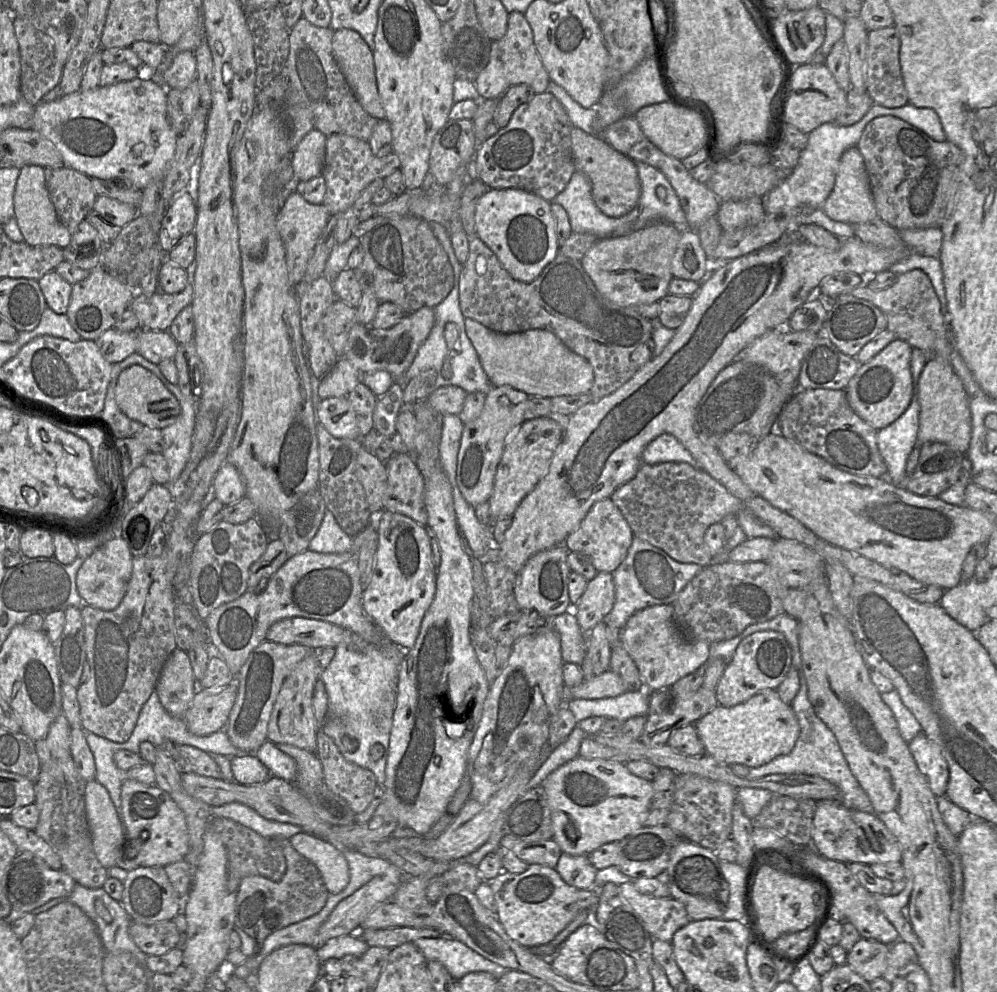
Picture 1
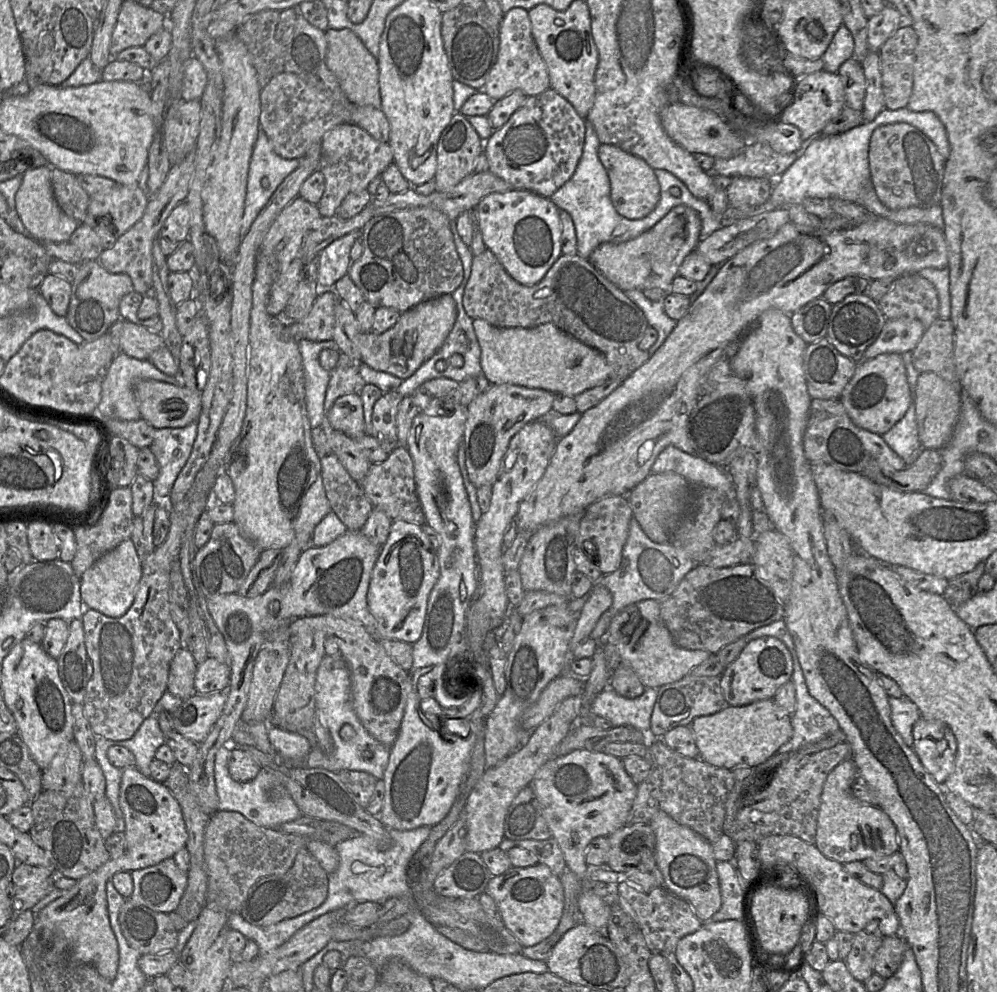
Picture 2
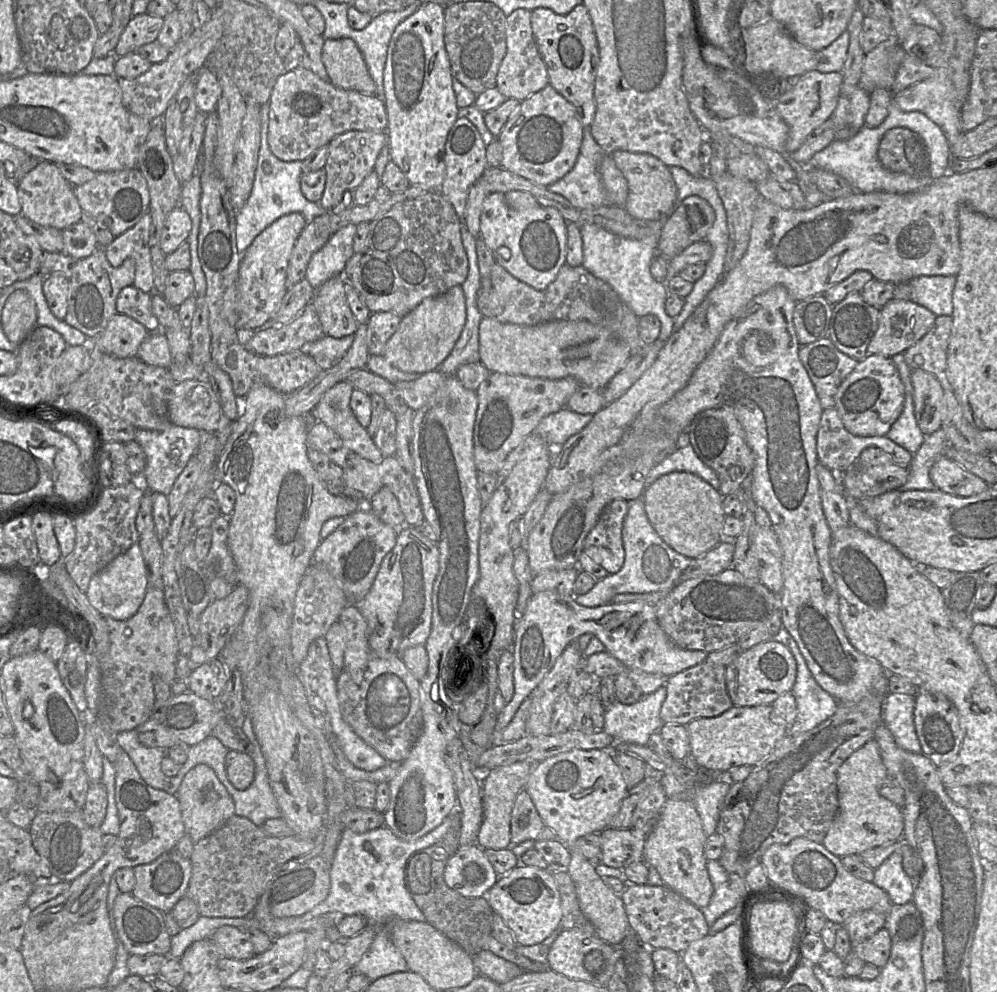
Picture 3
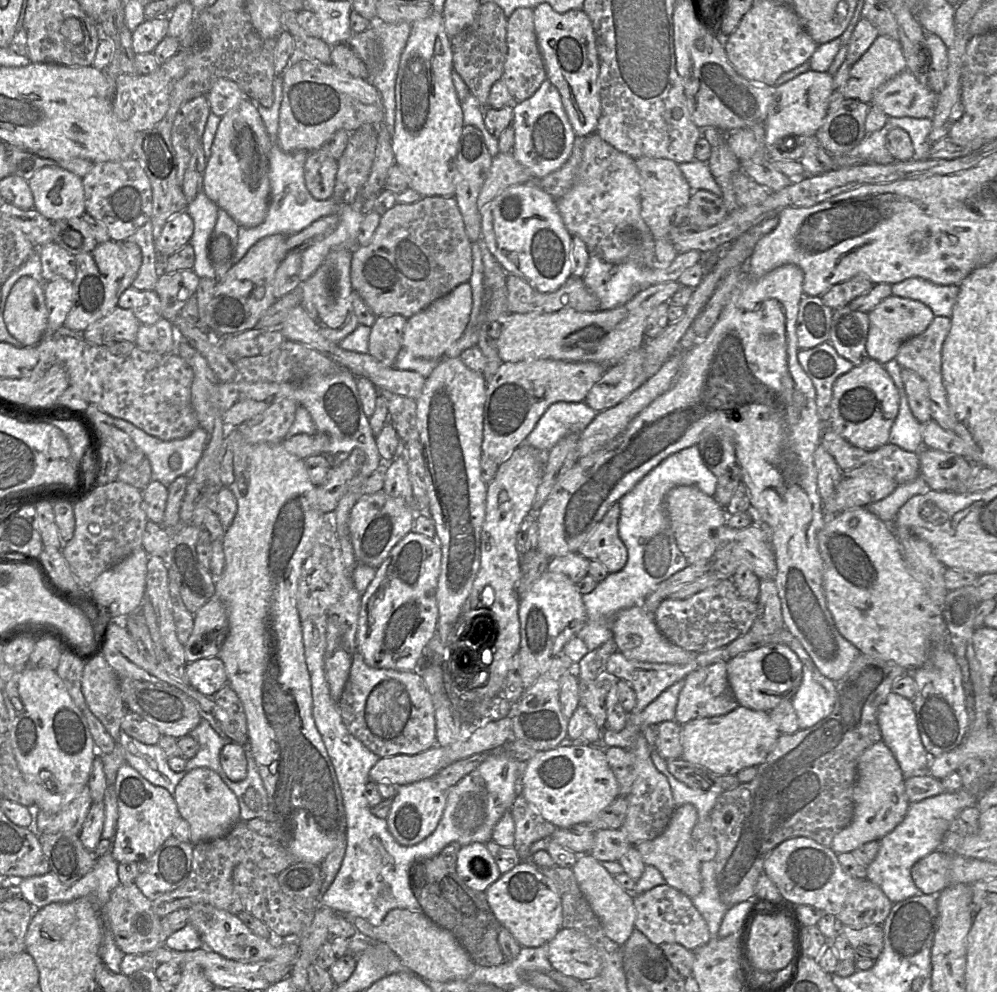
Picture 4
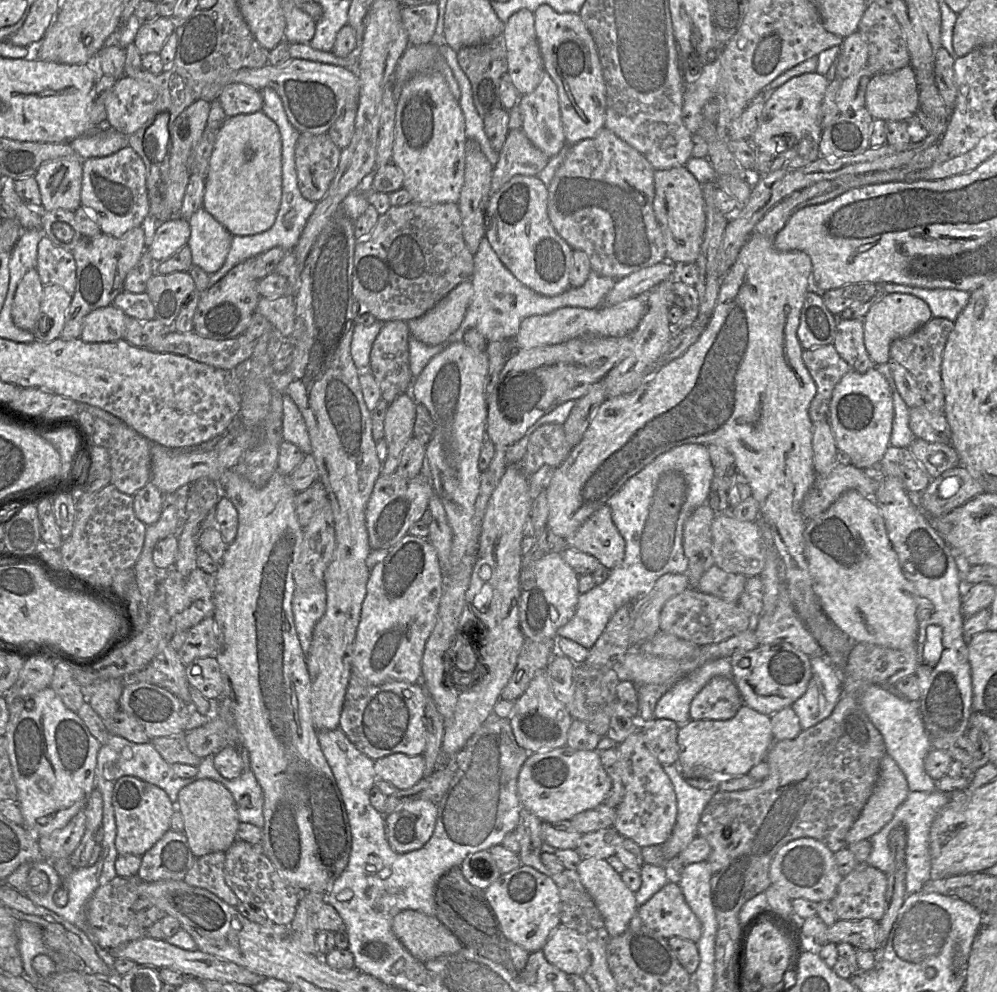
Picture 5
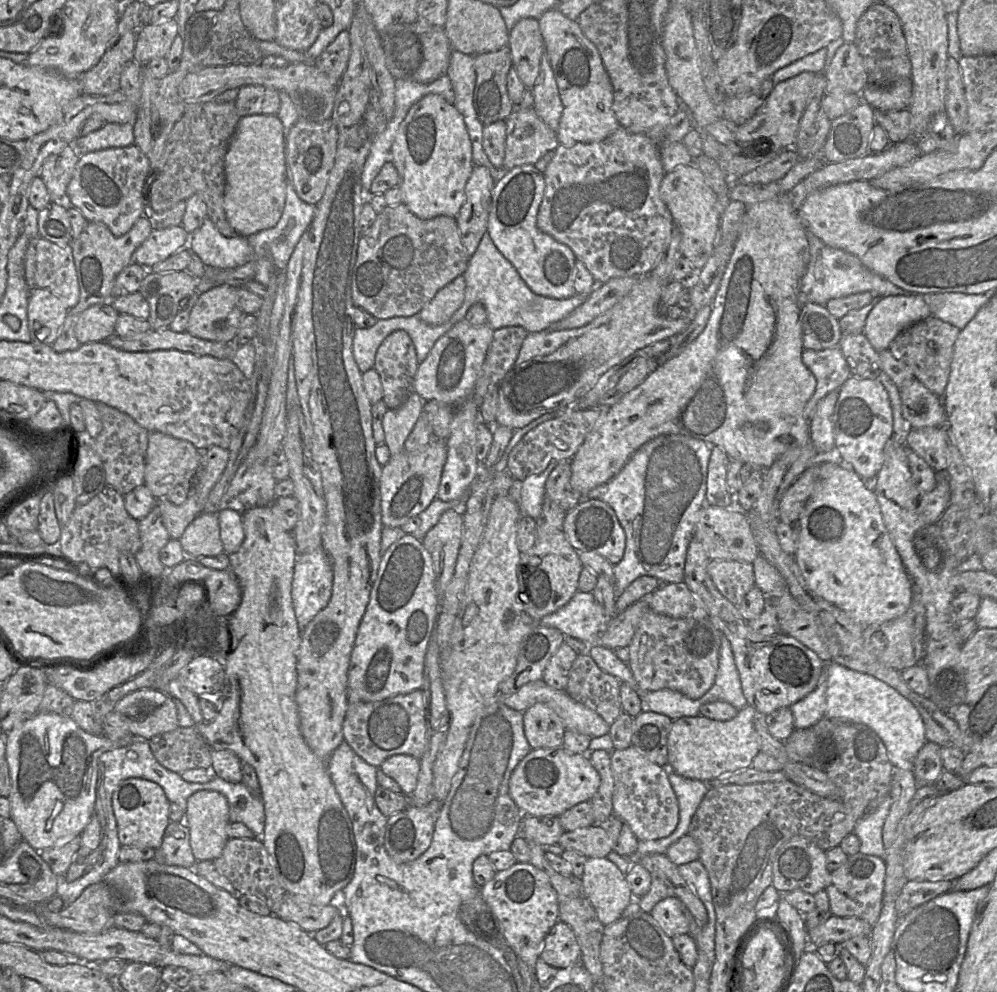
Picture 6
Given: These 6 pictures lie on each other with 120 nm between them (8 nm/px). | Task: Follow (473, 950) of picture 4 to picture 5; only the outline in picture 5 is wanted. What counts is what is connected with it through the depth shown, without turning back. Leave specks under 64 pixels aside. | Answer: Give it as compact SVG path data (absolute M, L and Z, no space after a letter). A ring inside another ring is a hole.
M460 867L451 868L439 879L435 892L435 906L435 917L458 938L463 947L470 948L480 956L500 964L511 975L520 972L511 960L508 940L484 891L471 885L463 876Z

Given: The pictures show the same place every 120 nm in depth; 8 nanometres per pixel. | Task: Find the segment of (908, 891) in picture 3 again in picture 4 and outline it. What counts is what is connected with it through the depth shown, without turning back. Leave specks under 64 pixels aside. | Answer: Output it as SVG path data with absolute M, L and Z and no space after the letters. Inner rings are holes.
M962 788L956 792L944 792L916 803L910 803L903 821L879 840L880 847L877 856L866 866L866 878L878 885L893 904L920 894L911 876L913 865L925 856L941 849L944 835L951 829L956 817L962 810L976 807L979 797Z

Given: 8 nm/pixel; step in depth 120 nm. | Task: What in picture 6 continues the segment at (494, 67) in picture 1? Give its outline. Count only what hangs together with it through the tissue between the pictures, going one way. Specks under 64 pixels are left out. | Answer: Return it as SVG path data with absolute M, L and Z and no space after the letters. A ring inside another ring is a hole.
M523 18L509 31L508 46L512 55L512 66L528 89L532 88L540 72L544 55L544 40L538 20Z

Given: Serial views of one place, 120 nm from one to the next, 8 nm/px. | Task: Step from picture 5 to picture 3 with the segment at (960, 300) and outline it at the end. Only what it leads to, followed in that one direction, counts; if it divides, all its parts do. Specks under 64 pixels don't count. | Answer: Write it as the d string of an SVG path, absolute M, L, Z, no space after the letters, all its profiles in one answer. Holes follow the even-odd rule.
M919 276L909 281L910 301L924 306L936 316L951 316L956 276Z

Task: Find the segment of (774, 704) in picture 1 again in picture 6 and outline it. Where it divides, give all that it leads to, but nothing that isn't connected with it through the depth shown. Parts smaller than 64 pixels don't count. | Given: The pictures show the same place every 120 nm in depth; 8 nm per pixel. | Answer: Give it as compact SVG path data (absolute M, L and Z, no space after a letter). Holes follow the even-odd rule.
M747 704L738 710L737 715L728 721L714 720L702 715L681 717L673 721L668 735L668 769L675 773L703 782L742 771L751 767L754 757L761 751L759 740L754 729L755 708Z

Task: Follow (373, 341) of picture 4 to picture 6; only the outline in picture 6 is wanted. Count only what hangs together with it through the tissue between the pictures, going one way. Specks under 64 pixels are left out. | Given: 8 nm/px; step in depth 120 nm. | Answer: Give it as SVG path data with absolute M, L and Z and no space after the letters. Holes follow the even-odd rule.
M403 330L389 334L377 349L373 369L378 373L388 409L402 405L414 392L419 363L410 336Z

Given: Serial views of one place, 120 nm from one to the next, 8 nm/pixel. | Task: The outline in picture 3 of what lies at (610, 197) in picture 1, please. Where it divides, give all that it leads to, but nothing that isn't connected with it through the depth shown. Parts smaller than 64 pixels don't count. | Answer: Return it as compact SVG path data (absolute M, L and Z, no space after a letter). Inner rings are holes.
M614 151L610 154L628 183L628 198L624 209L634 218L664 222L676 207L677 186L669 167L653 155Z

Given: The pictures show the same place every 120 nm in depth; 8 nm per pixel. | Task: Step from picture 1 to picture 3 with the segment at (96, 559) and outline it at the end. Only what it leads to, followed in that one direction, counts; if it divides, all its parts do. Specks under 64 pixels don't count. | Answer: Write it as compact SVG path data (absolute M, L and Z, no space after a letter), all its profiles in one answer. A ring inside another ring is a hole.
M134 543L92 576L85 594L90 604L104 617L126 620L139 609L144 600L147 586L148 579L141 549L138 543Z

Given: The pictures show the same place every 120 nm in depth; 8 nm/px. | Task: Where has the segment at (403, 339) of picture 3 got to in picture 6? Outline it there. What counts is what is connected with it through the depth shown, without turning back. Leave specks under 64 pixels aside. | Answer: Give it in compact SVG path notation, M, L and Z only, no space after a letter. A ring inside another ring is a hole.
M464 276L456 277L440 289L418 313L420 319L437 326L447 322L464 301L466 282Z

